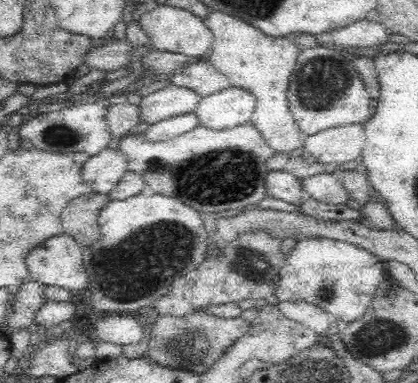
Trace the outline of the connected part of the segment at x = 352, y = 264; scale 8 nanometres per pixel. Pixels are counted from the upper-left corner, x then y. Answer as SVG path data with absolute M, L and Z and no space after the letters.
M319 237L299 239L287 256L287 261L278 274L273 295L279 302L307 302L328 312L333 319L342 323L354 322L370 306L387 272L384 262L369 250L357 247L346 241Z

